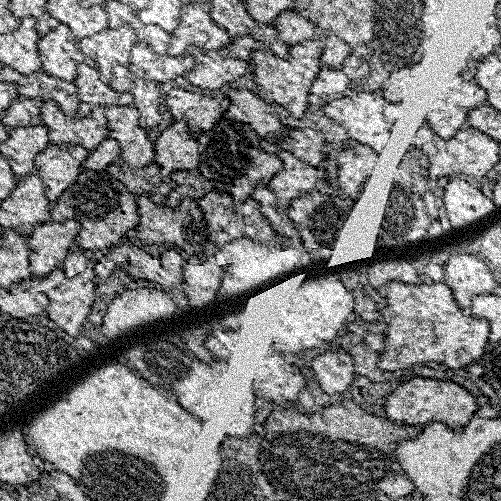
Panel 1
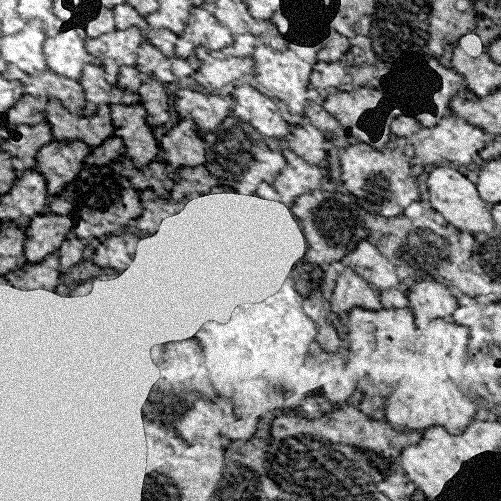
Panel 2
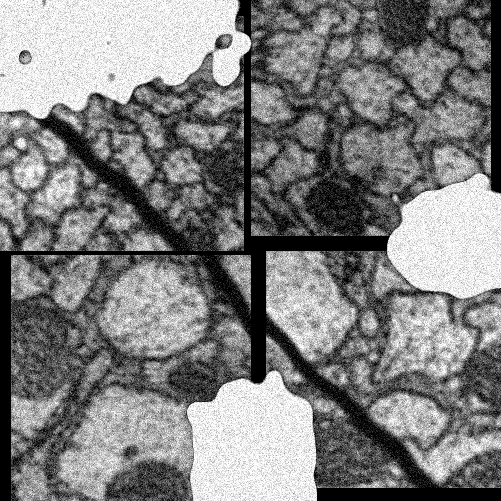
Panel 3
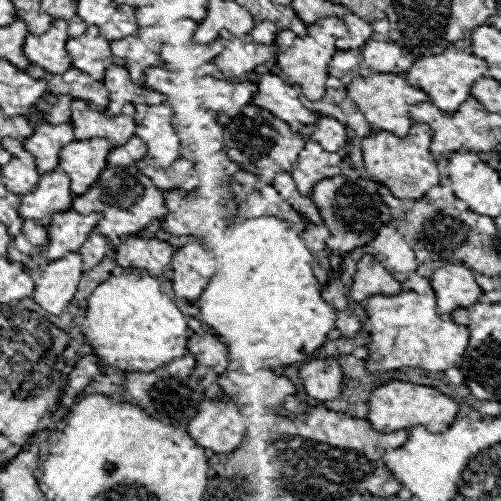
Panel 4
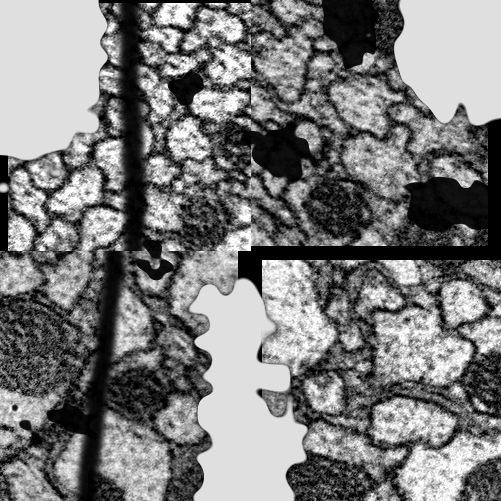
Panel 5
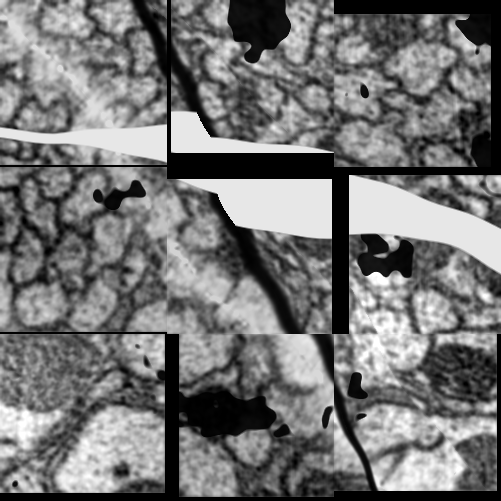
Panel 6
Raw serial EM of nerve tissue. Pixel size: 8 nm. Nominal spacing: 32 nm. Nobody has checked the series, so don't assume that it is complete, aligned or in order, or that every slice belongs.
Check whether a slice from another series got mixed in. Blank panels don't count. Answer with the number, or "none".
none

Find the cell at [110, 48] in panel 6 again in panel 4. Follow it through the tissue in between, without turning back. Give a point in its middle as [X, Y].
[80, 87]

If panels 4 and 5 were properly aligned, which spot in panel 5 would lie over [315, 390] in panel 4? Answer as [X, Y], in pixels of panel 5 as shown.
[315, 406]

